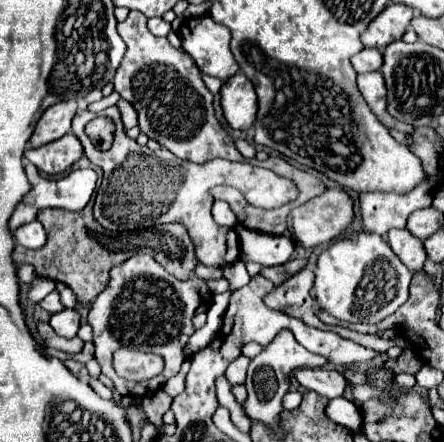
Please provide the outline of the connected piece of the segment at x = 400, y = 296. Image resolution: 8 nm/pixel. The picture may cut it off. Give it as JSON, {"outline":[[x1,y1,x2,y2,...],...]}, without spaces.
{"outline":[[359,231,335,241,319,255,313,287,317,305,329,315,349,323,379,323,409,299,411,277,413,273,407,271,381,235]]}

